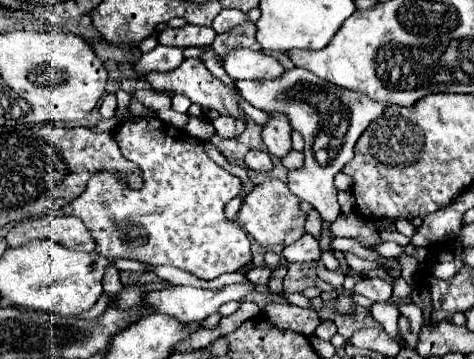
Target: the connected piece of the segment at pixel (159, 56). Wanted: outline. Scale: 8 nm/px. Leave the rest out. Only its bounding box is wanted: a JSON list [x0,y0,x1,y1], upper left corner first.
[136,44,184,74]

